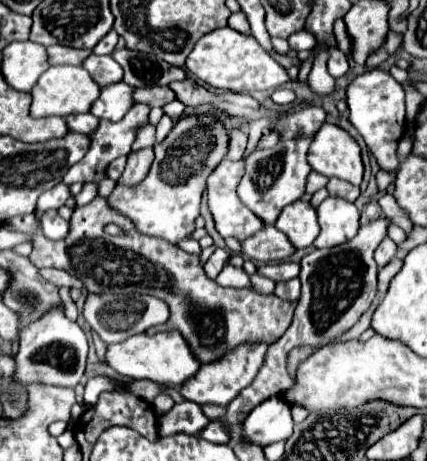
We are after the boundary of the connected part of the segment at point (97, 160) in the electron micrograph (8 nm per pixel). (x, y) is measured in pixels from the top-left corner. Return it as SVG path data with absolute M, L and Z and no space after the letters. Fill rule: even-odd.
M135 103L135 107L131 107L129 113L121 121L117 121L117 123L103 119L101 125L99 125L99 129L93 135L89 135L91 137L91 147L89 147L87 155L65 173L63 183L65 185L71 185L71 183L95 183L99 195L101 197L107 197L113 191L113 187L115 187L115 181L107 177L107 165L113 159L121 157L121 155L129 155L131 145L133 145L133 139L135 139L135 131L145 121L149 121L149 107L147 105L141 105L141 103Z

